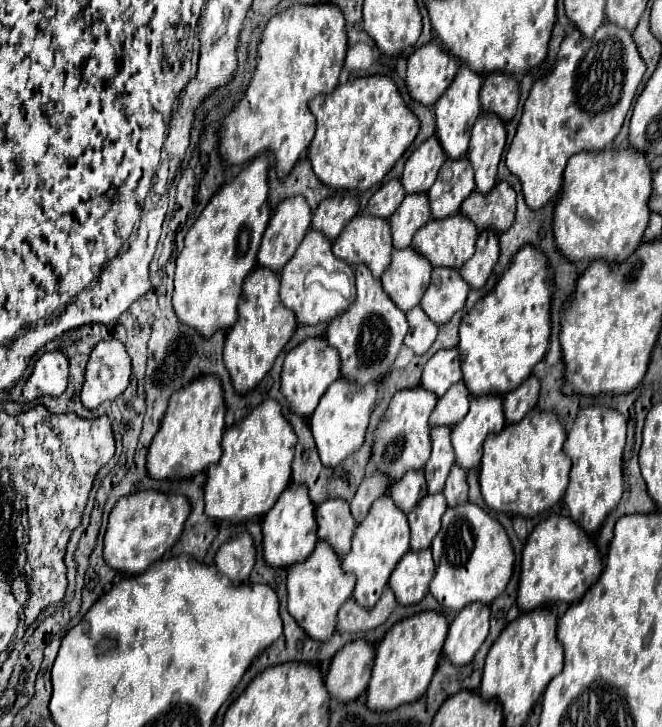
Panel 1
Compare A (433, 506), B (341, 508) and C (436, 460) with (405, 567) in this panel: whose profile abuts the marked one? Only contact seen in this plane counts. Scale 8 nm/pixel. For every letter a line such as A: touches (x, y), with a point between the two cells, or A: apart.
A: touches (420, 549)
B: apart
C: apart

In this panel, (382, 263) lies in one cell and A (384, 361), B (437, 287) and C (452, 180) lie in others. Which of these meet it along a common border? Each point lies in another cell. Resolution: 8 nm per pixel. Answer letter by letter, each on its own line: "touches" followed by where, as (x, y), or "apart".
A: touches (369, 269)
B: apart
C: apart

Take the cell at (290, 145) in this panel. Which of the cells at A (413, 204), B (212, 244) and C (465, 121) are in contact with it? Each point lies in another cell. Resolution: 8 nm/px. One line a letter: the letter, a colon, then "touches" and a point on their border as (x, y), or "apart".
A: apart
B: touches (255, 157)
C: apart

